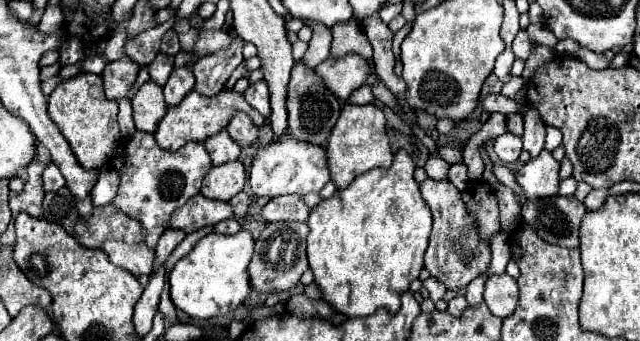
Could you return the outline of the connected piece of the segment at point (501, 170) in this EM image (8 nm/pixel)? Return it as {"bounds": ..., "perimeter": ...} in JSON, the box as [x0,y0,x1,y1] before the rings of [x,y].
{"bounds":[493,163,526,206],"perimeter":[[[495,163],[493,165],[493,172],[497,179],[515,192],[522,206],[526,202],[526,198],[523,196],[523,192],[521,192],[521,187],[516,183],[515,175],[507,167]]]}

